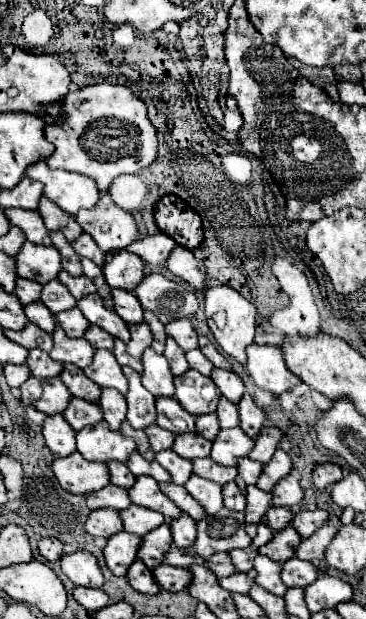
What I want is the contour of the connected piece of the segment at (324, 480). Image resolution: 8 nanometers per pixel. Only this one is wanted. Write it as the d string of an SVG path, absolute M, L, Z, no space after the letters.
M324 463L324 465L318 465L312 473L312 481L314 481L314 487L316 489L326 489L328 485L334 485L342 479L342 469L334 463Z

